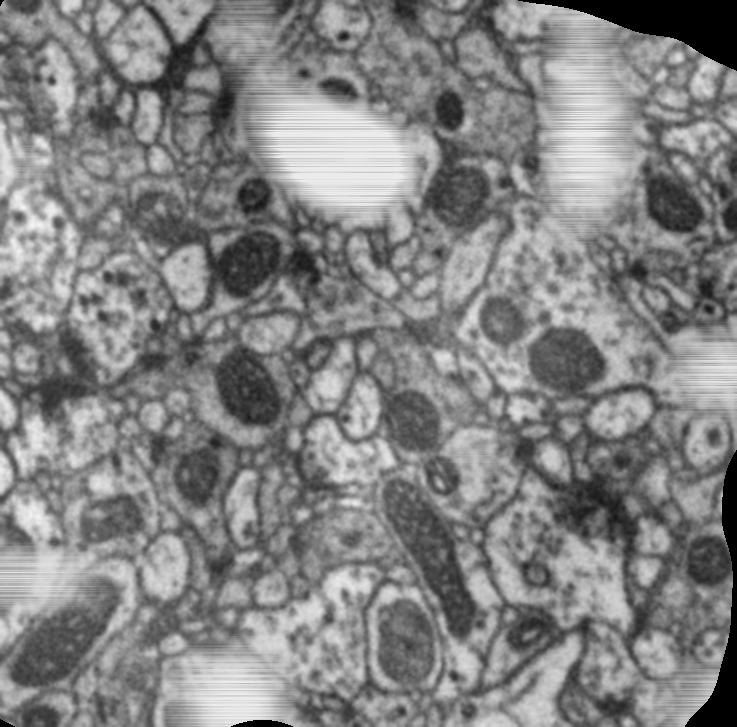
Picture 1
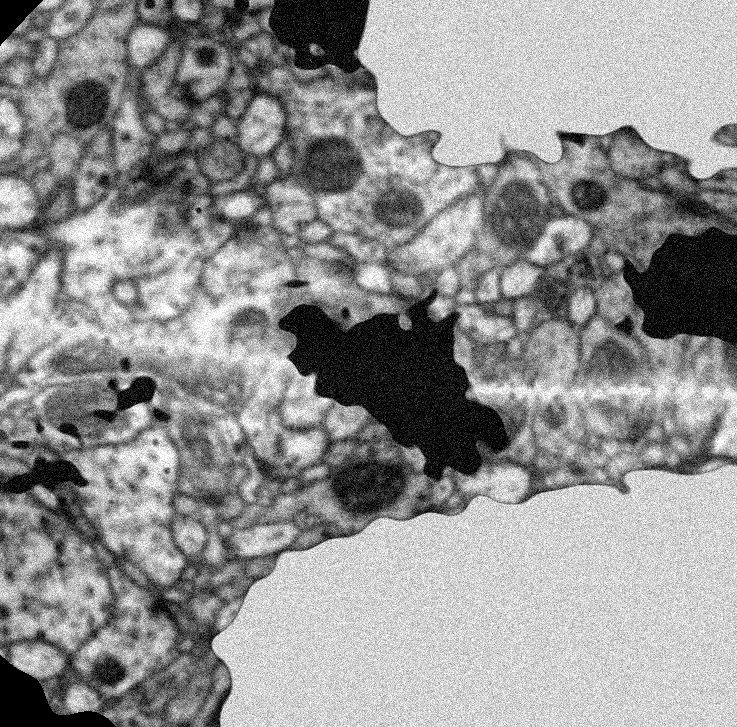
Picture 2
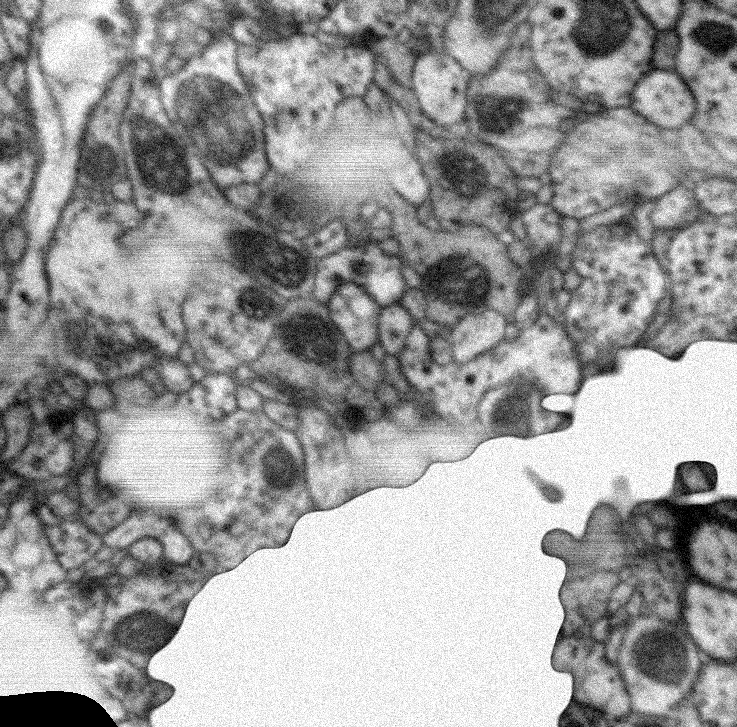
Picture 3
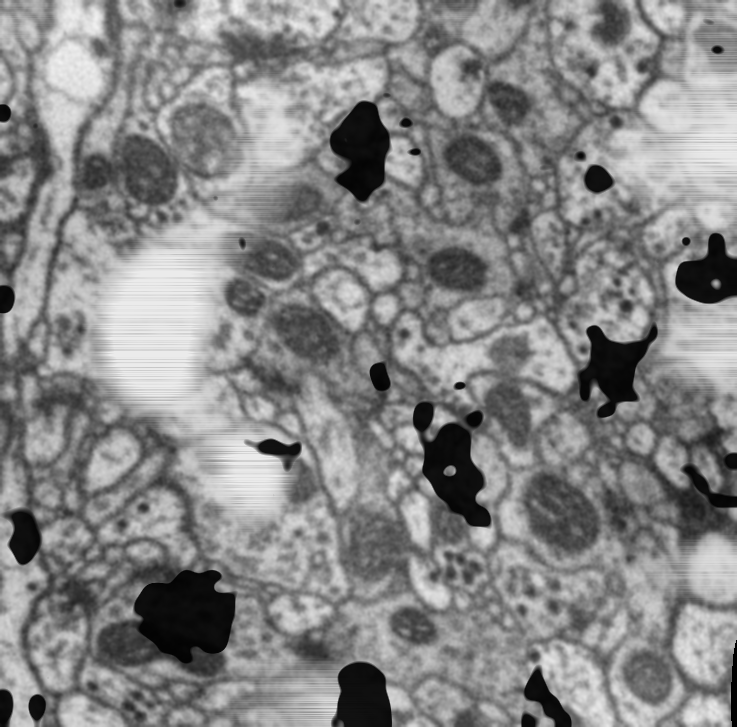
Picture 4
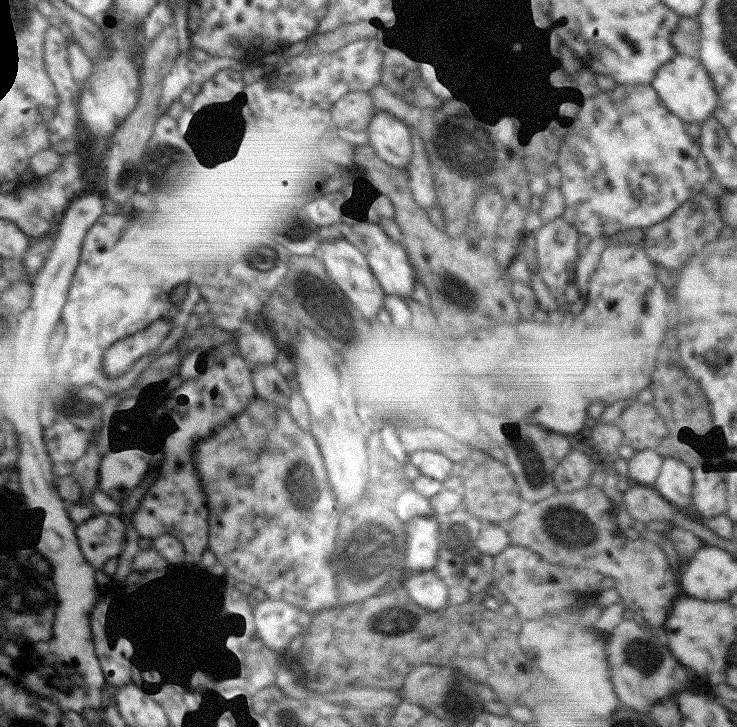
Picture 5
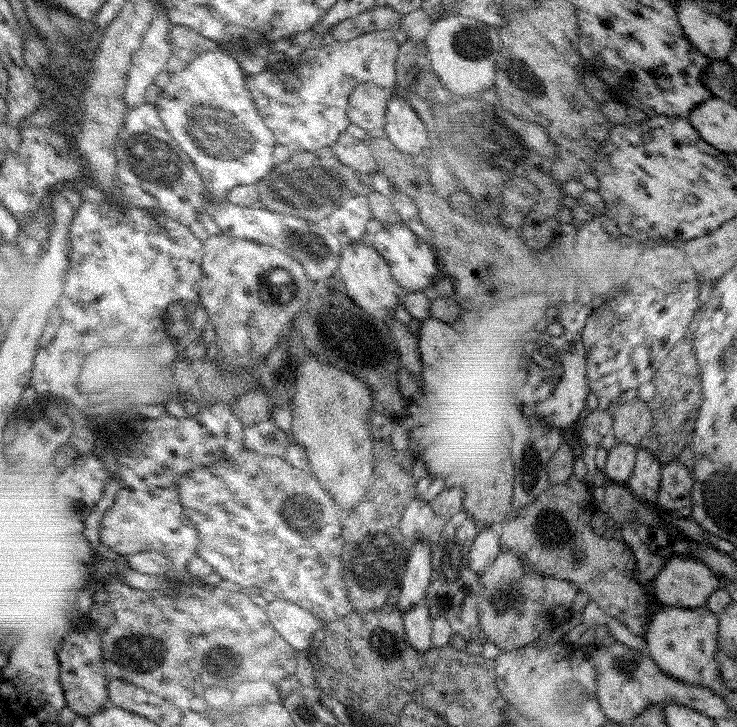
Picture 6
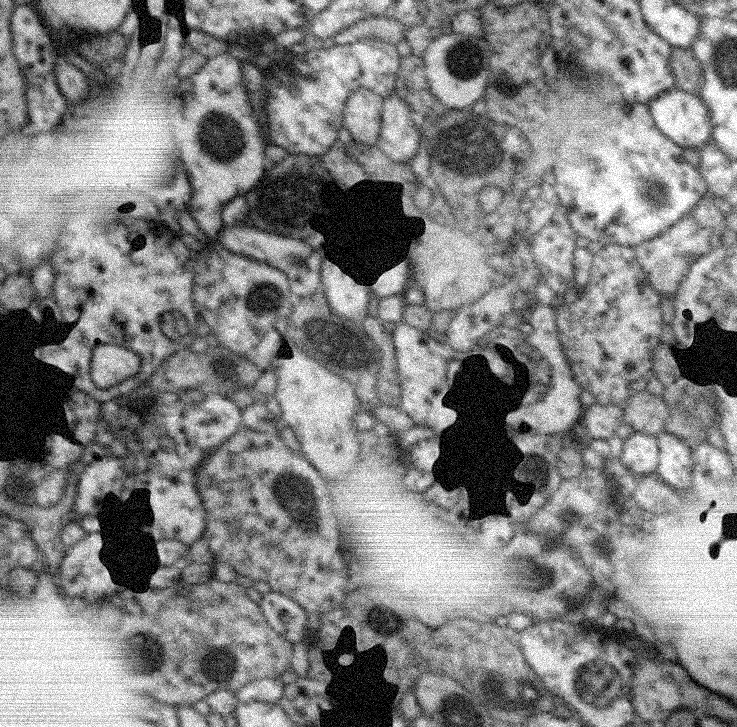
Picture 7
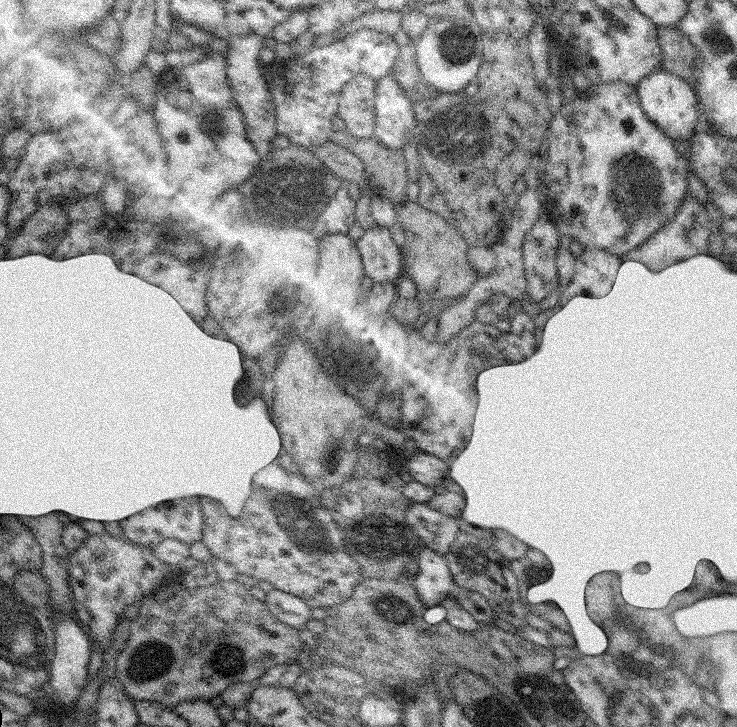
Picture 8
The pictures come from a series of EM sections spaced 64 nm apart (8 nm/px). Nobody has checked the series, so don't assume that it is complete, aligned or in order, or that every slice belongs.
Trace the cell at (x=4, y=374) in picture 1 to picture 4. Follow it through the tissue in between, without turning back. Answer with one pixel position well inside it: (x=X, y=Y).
(x=717, y=215)

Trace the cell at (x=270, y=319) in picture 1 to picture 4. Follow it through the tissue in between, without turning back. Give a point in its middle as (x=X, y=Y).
(x=474, y=318)

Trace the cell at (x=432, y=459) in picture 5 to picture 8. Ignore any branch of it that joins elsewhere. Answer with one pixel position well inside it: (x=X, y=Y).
(x=428, y=470)

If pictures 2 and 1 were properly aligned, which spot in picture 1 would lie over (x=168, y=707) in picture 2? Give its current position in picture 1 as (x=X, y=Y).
(x=118, y=682)

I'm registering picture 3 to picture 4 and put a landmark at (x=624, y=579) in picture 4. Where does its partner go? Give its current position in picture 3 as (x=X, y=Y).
(x=633, y=577)

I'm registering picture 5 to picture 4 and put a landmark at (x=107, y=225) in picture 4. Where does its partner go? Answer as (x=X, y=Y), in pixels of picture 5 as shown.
(x=129, y=227)

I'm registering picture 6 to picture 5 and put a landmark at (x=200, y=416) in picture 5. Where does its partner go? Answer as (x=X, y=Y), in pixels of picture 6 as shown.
(x=173, y=448)

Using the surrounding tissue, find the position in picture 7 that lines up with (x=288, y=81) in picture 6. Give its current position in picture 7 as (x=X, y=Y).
(x=285, y=79)

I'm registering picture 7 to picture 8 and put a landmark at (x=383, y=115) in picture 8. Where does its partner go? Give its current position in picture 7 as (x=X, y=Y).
(x=389, y=123)

